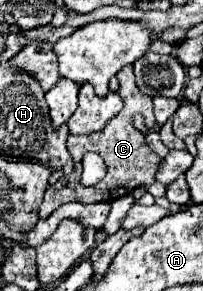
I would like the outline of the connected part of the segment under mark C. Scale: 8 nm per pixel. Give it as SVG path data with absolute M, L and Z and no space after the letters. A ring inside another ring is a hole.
M127 65L123 67L119 73L117 73L117 79L121 83L119 87L119 95L123 99L123 109L119 111L119 115L105 127L105 131L99 131L99 133L91 133L91 135L69 135L67 139L67 149L75 161L75 171L67 177L61 177L57 183L49 185L47 191L45 191L45 199L39 207L39 219L47 219L57 207L69 203L69 201L81 201L81 203L99 203L99 201L111 201L117 197L117 189L127 189L131 187L137 189L137 187L143 187L143 185L151 185L155 183L153 175L157 173L157 163L161 163L161 157L157 157L153 153L151 147L145 145L145 135L135 131L133 129L133 115L135 113L141 113L145 117L145 125L147 129L153 129L155 127L155 117L153 117L153 103L151 103L151 97L141 93L137 83L135 83L135 75L133 75L133 65ZM87 151L93 151L93 153L99 153L107 165L107 175L93 187L83 187L79 183L79 177L81 177L81 157L87 153Z

